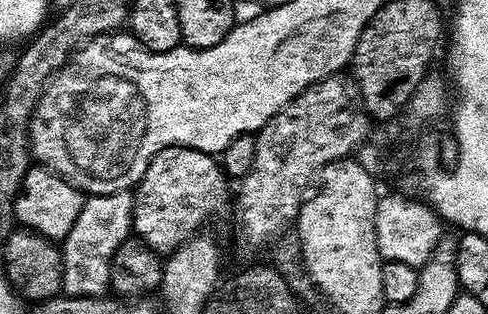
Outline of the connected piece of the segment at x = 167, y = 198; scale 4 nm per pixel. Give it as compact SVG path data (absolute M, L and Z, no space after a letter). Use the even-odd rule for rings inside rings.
M169 146L148 164L148 172L138 182L134 190L134 229L135 235L148 243L159 254L169 254L176 247L182 246L193 237L204 222L214 217L218 209L226 202L228 179L222 172L219 159L212 154L205 154L187 146Z

